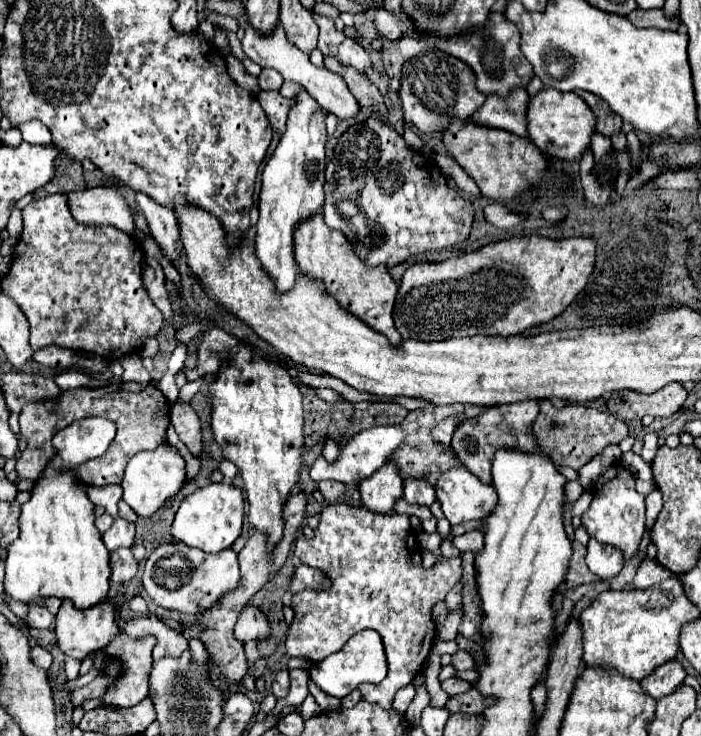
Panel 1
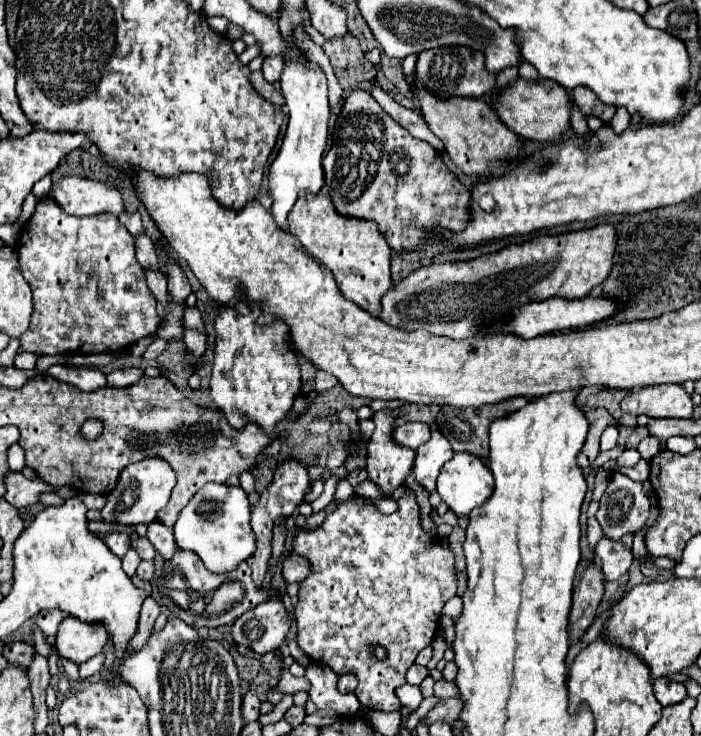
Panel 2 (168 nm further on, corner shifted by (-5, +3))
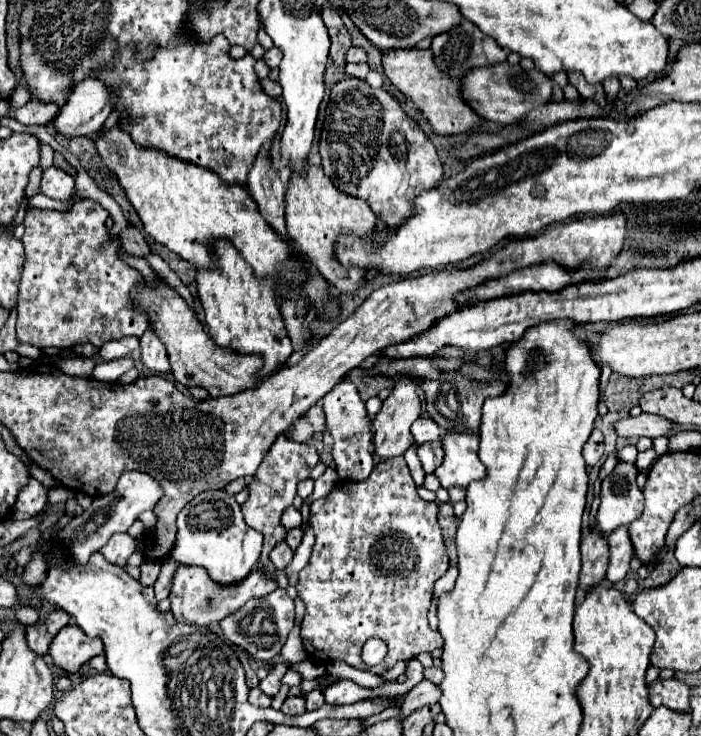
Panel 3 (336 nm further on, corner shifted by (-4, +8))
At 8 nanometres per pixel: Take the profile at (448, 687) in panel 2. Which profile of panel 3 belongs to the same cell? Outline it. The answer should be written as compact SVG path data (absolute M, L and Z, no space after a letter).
M422 680L420 684L416 684L406 696L404 702L398 706L400 710L400 720L404 720L406 716L410 716L414 710L428 706L428 704L436 704L440 698L440 690L436 684L432 684L430 680Z

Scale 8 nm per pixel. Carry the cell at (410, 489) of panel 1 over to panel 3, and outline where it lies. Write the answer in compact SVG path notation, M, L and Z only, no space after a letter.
M440 440L438 442L428 442L428 444L420 444L418 446L418 458L420 458L426 474L434 472L442 464L442 458L444 458L444 450L440 446Z

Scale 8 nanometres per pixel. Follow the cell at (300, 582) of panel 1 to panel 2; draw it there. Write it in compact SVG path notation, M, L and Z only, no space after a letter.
M291 553L283 561L283 577L287 583L301 583L311 573L311 563L305 557Z

